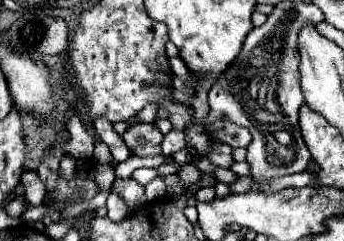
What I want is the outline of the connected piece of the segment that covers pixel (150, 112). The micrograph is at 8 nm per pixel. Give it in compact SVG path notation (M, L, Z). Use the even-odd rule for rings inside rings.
M145 105L145 107L143 107L143 111L141 111L135 119L131 119L131 123L137 123L137 121L153 123L153 121L157 119L157 111L159 111L159 107L157 107L157 105Z

